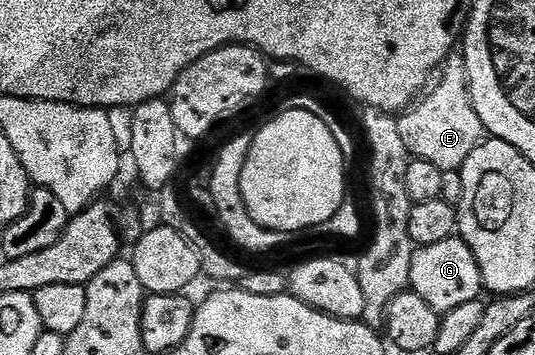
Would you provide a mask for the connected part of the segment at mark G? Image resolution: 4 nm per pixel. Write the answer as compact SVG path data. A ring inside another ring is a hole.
M457 235L443 239L443 243L414 248L408 288L419 295L427 307L444 315L447 311L455 311L455 307L460 307L462 303L471 303L482 296L479 263L471 247L467 247L467 243Z

